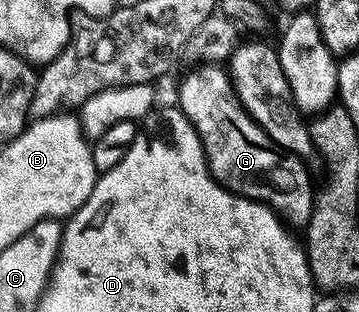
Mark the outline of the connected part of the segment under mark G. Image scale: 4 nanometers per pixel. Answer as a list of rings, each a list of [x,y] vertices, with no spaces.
[[[211,62],[199,66],[180,82],[177,107],[199,135],[211,177],[230,192],[266,204],[288,225],[306,226],[315,209],[317,192],[311,189],[304,161],[277,147],[262,126],[251,119],[237,98],[226,67]]]

